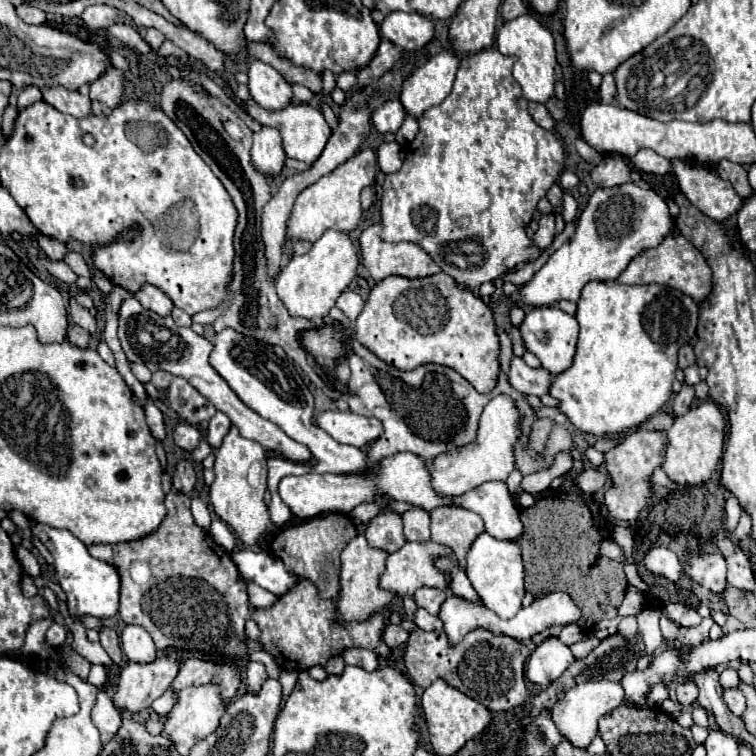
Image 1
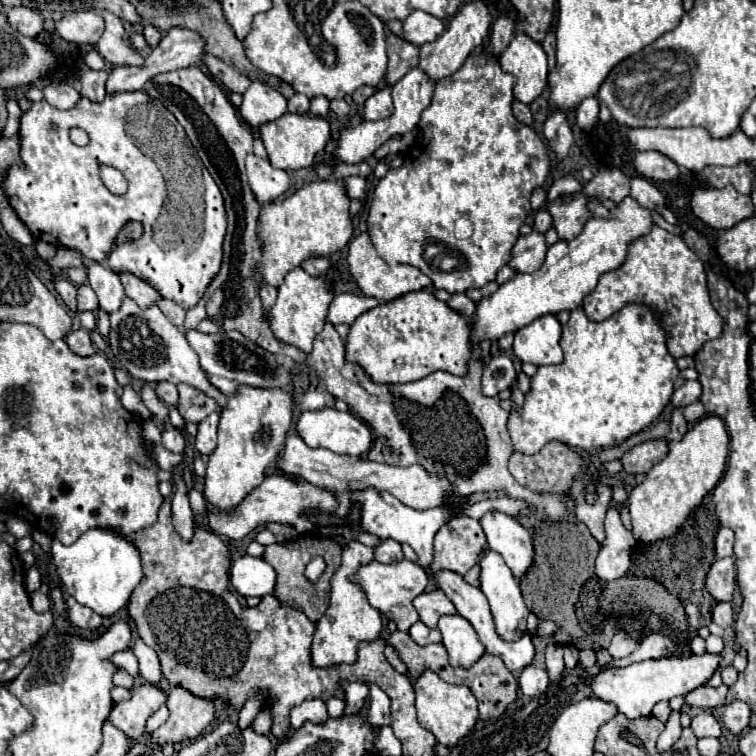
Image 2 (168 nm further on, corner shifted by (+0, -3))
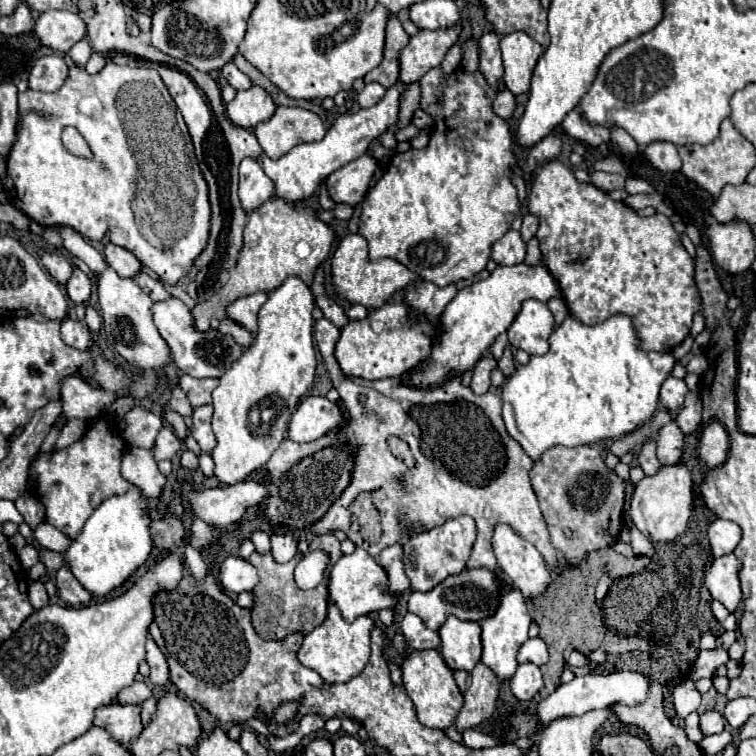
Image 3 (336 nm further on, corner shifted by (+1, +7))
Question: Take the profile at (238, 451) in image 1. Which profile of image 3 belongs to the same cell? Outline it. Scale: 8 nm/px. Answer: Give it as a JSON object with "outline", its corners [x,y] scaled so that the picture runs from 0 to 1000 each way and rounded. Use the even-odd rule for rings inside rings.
{"outline":[[[382,365],[358,386],[343,410],[337,452],[324,471],[290,500],[290,511],[282,516],[282,571],[287,590],[279,598],[290,640],[306,643],[321,638],[335,622],[356,611],[377,579],[382,553],[417,497],[414,407],[411,381],[396,365]]]}

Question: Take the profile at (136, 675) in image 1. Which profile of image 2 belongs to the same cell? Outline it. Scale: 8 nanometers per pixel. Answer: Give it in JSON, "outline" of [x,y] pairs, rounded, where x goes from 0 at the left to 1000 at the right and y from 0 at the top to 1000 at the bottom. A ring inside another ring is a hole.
{"outline":[[[188,905],[175,913],[175,923],[151,931],[143,952],[169,976],[185,979],[190,974],[193,952],[220,929],[220,918],[201,905]]]}

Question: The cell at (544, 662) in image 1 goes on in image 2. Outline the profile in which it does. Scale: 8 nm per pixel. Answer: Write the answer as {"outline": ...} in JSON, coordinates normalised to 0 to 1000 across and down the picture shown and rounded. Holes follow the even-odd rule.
{"outline":[[[698,881],[690,886],[688,897],[685,897],[685,907],[688,907],[688,915],[698,923],[706,923],[706,921],[714,921],[717,915],[722,915],[725,910],[725,892],[722,886],[717,884],[709,884],[709,881]]]}

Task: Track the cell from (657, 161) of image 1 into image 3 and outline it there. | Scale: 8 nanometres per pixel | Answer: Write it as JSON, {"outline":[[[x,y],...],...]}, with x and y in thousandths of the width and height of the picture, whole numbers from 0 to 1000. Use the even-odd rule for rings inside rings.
{"outline":[[[874,185],[861,188],[853,196],[853,206],[874,228],[896,228],[901,222],[901,209],[896,204],[893,190],[888,190],[888,188],[874,188]]]}

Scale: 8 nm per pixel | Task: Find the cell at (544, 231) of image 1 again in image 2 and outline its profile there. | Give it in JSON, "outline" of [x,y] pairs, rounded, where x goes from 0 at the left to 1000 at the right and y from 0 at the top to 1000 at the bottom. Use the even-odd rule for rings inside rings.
{"outline":[[[701,307],[696,312],[688,312],[683,317],[683,323],[677,325],[677,339],[672,352],[680,360],[701,360],[701,357],[712,357],[712,352],[717,352],[720,341],[722,341],[722,320],[720,320],[720,310],[712,307]]]}

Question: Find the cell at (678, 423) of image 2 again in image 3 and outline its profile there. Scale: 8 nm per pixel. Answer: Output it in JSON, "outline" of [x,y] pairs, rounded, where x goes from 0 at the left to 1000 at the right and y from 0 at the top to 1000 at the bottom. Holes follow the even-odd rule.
{"outline":[[[893,556],[880,561],[869,574],[869,606],[874,614],[896,614],[903,598],[903,571]]]}

